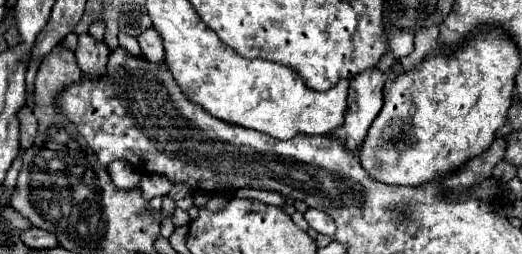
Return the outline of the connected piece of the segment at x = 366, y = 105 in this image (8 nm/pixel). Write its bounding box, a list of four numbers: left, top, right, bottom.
[332,66,398,148]

